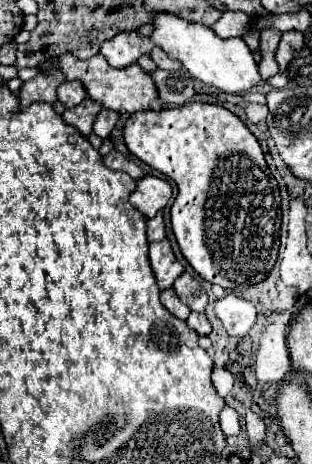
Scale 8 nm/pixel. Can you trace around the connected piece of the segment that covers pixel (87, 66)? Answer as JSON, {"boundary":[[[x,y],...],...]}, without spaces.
{"boundary":[[[67,53],[57,63],[49,63],[49,67],[43,65],[43,71],[47,71],[47,69],[61,69],[65,73],[67,81],[71,81],[71,79],[81,81],[87,89],[87,95],[93,101],[99,101],[103,107],[113,109],[113,111],[125,111],[129,115],[137,113],[137,111],[147,111],[151,107],[151,103],[159,99],[159,91],[153,83],[153,77],[149,73],[145,73],[139,63],[125,67],[125,69],[115,69],[107,63],[107,59],[101,53],[97,53],[95,57],[91,57],[87,61],[81,61],[81,59],[73,61]]]}

